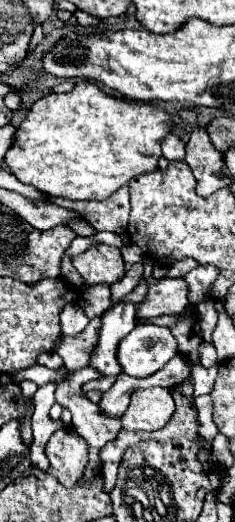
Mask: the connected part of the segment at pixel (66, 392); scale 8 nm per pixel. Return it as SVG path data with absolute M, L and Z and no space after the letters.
M90 366L84 367L84 369L78 369L78 371L72 373L72 377L70 377L68 381L58 383L56 393L54 393L56 403L60 403L62 407L70 409L72 413L72 428L80 437L86 439L86 443L88 443L88 447L90 447L90 461L88 461L86 473L84 473L84 477L80 479L80 483L84 483L84 481L88 481L88 479L94 479L96 473L100 473L98 451L100 451L108 441L112 441L112 439L118 435L118 431L122 429L120 419L116 419L116 417L110 417L110 419L108 419L108 417L104 416L104 413L100 412L98 404L92 403L82 394L81 387L84 383L88 383L88 381L92 381L92 379L100 379L100 377L100 373Z

